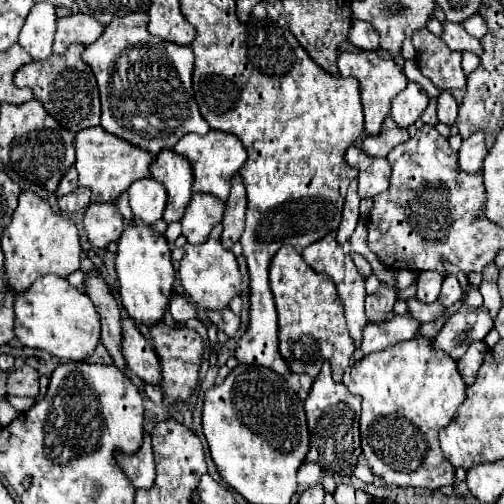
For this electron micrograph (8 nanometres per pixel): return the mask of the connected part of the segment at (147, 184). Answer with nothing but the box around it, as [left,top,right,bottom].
[128,178,166,224]

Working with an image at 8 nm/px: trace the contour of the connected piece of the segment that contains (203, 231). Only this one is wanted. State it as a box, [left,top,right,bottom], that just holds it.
[182,194,224,244]

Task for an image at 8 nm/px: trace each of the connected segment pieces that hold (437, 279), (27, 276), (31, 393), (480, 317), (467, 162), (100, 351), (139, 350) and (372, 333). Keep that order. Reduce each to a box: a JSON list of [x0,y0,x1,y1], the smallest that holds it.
[[416,272,442,303],[2,192,80,294],[8,364,38,398],[432,306,492,360],[458,132,488,172],[86,344,112,364],[122,318,162,386],[360,316,418,354]]

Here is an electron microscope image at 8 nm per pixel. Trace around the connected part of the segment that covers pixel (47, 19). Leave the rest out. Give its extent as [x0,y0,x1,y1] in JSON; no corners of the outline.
[18,2,56,62]

